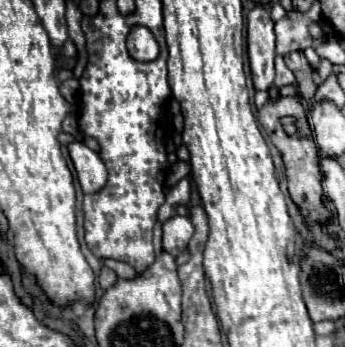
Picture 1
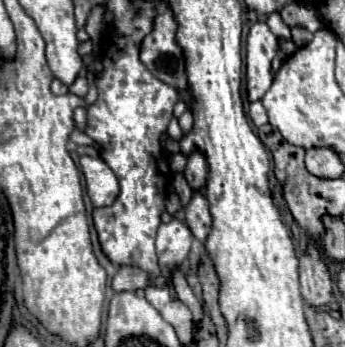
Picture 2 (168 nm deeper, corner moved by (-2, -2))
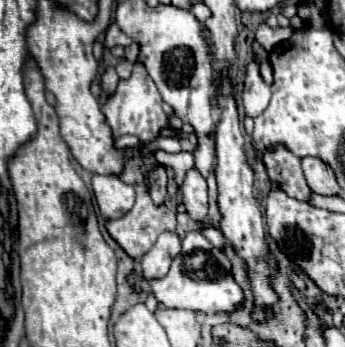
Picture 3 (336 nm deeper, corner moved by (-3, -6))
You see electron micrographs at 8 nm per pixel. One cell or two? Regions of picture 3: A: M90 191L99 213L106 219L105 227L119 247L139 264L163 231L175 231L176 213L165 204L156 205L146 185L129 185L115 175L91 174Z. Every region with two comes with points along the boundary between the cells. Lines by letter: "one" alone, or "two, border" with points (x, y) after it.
A: two, border (133, 185), (134, 201), (131, 208), (121, 216), (106, 220)

